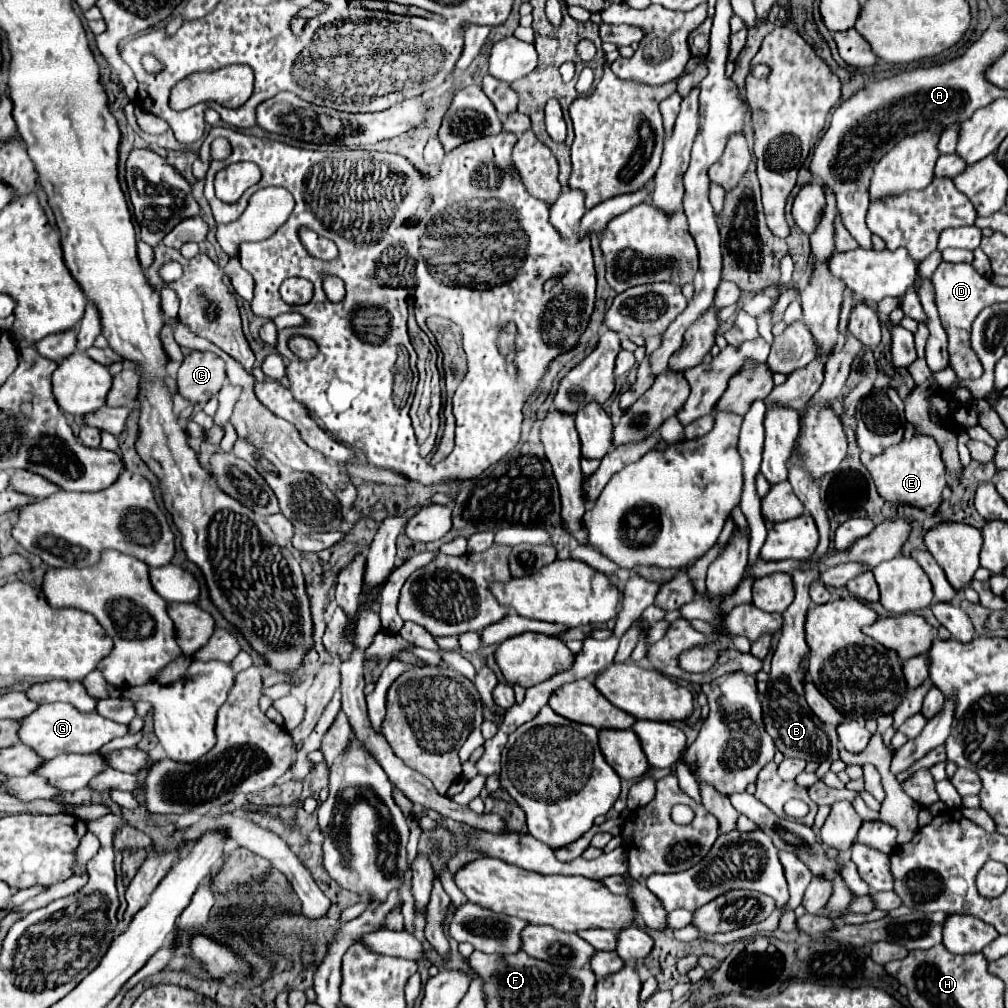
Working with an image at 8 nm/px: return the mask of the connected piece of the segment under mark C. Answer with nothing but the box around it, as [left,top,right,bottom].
[177,352,225,404]

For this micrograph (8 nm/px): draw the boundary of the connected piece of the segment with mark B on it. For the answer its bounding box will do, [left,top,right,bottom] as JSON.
[761,568,839,762]

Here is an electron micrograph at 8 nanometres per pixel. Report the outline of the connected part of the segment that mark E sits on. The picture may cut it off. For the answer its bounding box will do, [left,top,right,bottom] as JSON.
[867,434,947,508]

